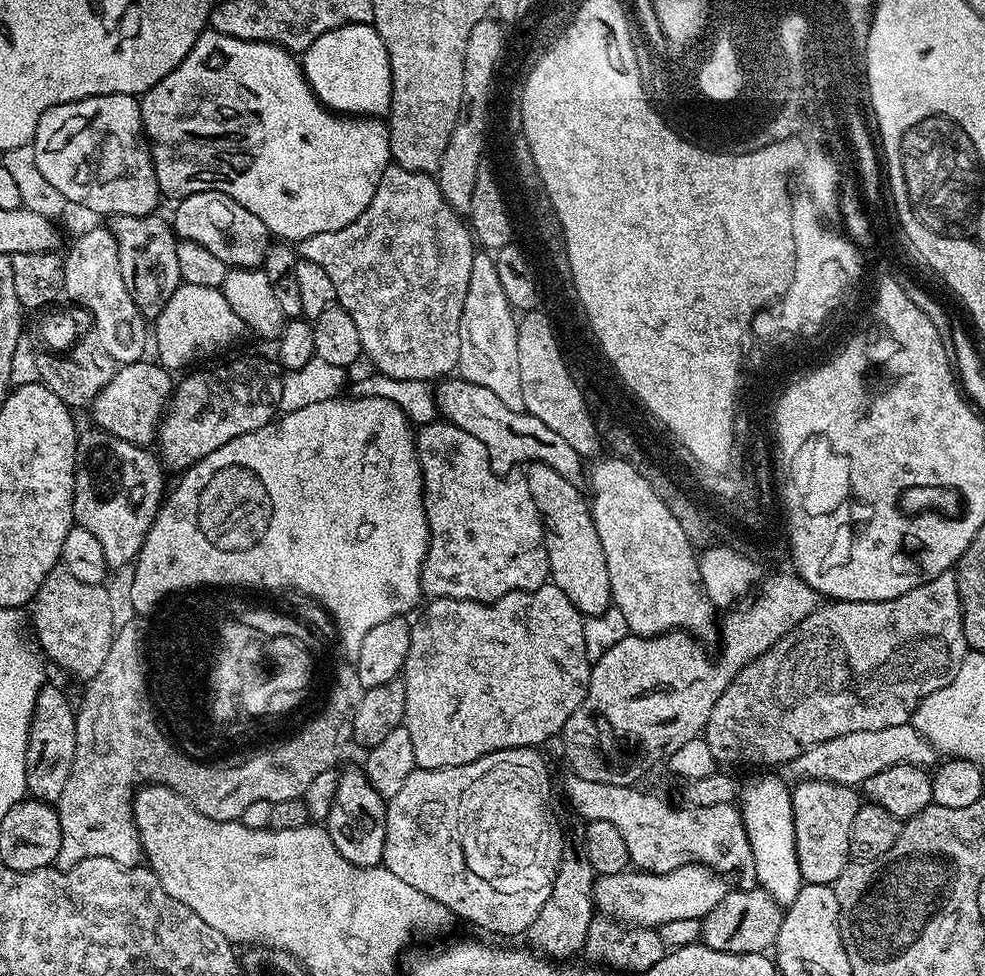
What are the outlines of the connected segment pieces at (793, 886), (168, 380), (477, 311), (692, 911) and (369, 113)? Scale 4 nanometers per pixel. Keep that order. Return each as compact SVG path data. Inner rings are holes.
M760 776L750 781L745 788L743 785L738 796L738 807L750 838L750 846L754 850L757 885L765 888L781 906L792 904L802 887L794 838L792 788L784 785L776 776Z
M145 358L133 364L119 365L113 371L110 382L92 399L92 420L101 432L109 432L131 444L148 446L156 439L160 417L168 407L174 387L173 373L159 362Z
M477 251L470 266L470 286L460 319L460 363L458 372L463 379L486 386L498 394L510 410L524 411L522 378L518 378L518 323L517 313L502 290L498 266L487 251Z
M687 864L669 872L629 870L597 876L592 886L592 899L597 913L611 916L638 928L659 929L666 922L703 920L730 890L725 877L704 864Z
M343 24L322 34L322 38L314 38L302 53L302 67L312 92L325 108L337 114L363 114L368 118L380 118L387 113L392 101L390 54L386 54L386 42L382 42L372 24Z

